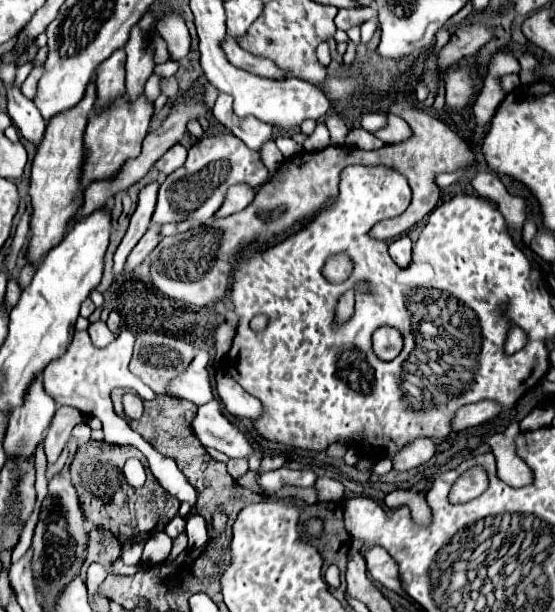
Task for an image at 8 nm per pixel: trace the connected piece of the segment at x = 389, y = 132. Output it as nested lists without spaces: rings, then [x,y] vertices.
[[[388,115],[388,127],[376,131],[374,135],[378,139],[382,139],[384,143],[400,143],[400,141],[406,141],[412,137],[412,129],[402,117]]]

